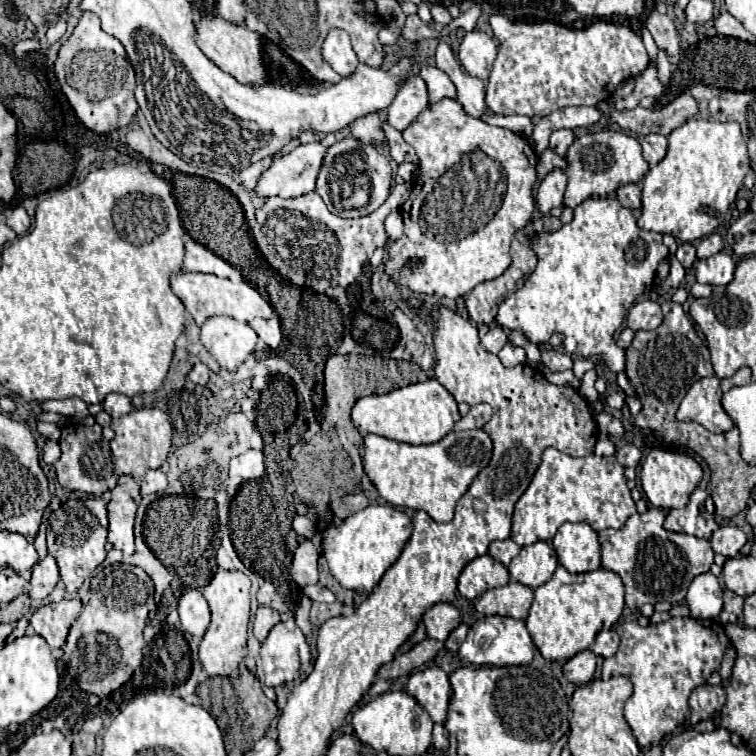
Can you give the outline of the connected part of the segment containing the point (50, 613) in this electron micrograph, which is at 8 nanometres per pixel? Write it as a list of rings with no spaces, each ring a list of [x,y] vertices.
[[[79,598],[63,600],[59,604],[47,604],[31,616],[31,626],[47,640],[51,648],[61,648],[71,624],[81,614],[82,606]]]

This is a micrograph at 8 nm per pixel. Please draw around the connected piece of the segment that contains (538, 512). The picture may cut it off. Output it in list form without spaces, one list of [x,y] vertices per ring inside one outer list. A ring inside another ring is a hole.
[[[547,448],[541,454],[541,464],[529,482],[529,488],[515,504],[511,540],[519,546],[529,546],[537,540],[547,542],[565,522],[587,522],[597,532],[605,528],[621,528],[635,512],[635,502],[631,500],[623,466],[615,456],[589,454],[573,458],[557,448]]]

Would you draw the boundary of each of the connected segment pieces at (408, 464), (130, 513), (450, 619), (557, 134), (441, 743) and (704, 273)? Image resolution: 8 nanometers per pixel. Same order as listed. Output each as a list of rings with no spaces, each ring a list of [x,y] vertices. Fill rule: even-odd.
[[[467,430],[467,432],[449,432],[443,440],[427,446],[401,444],[377,434],[367,434],[363,442],[363,460],[365,474],[389,504],[413,510],[425,510],[435,522],[451,522],[457,500],[467,492],[473,478],[489,464],[493,454],[493,442],[485,430]]]
[[[121,476],[117,486],[111,492],[107,510],[109,510],[109,544],[119,548],[125,554],[135,552],[135,538],[133,538],[133,522],[135,512],[141,502],[139,484],[131,476]]]
[[[435,604],[425,612],[423,622],[429,638],[445,642],[447,636],[461,624],[461,612],[451,604]]]
[[[565,128],[555,130],[551,134],[551,140],[549,140],[549,150],[553,150],[559,156],[565,156],[567,148],[571,146],[571,142],[573,142],[573,130],[565,130]]]
[[[443,724],[433,726],[433,748],[435,750],[447,750],[449,748],[449,734],[445,734]]]
[[[719,252],[711,258],[699,260],[697,262],[697,282],[701,284],[711,284],[711,286],[719,286],[719,284],[729,284],[733,280],[733,270],[735,270],[735,262],[729,254]]]

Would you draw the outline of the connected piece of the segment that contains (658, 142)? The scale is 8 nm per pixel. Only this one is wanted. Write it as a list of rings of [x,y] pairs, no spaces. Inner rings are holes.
[[[647,134],[639,136],[639,142],[643,146],[643,158],[649,162],[649,166],[655,166],[665,158],[667,154],[667,138],[661,134]]]

